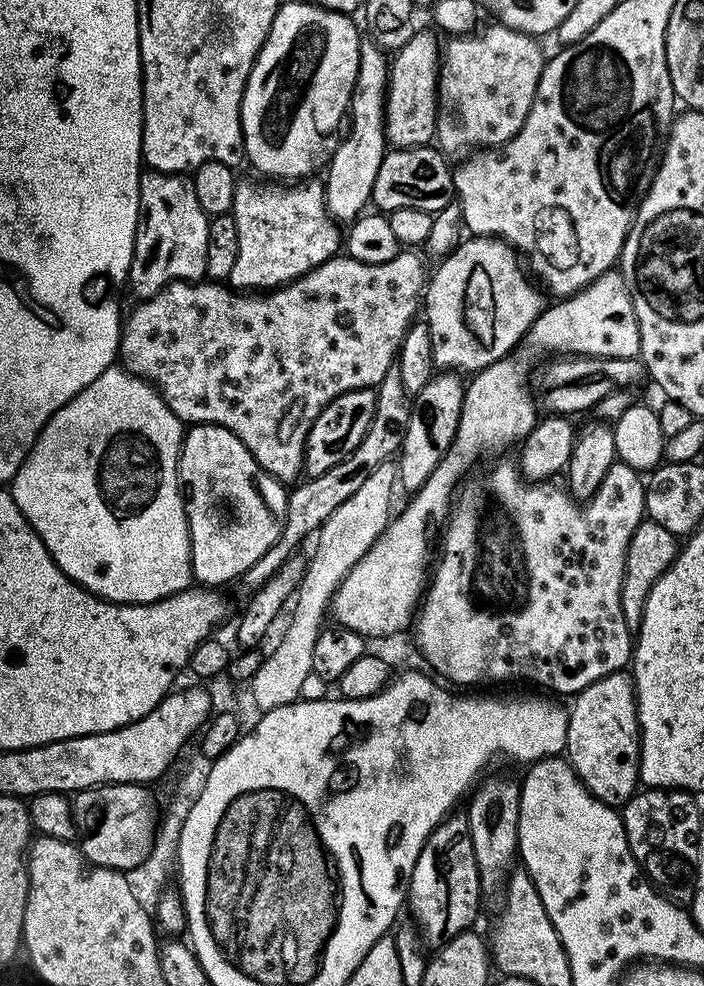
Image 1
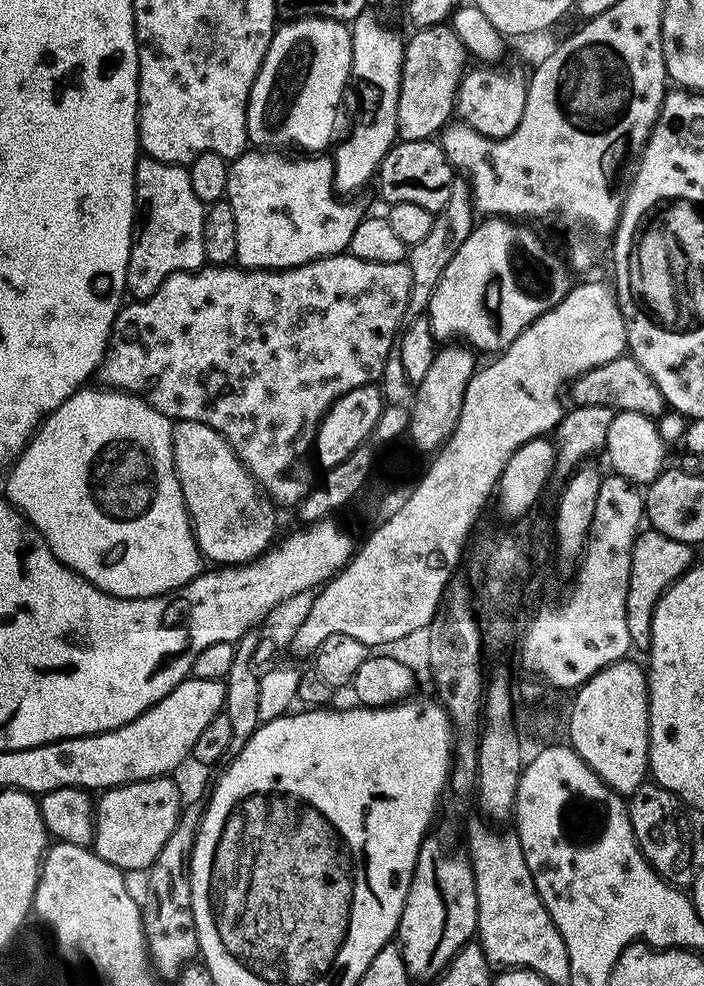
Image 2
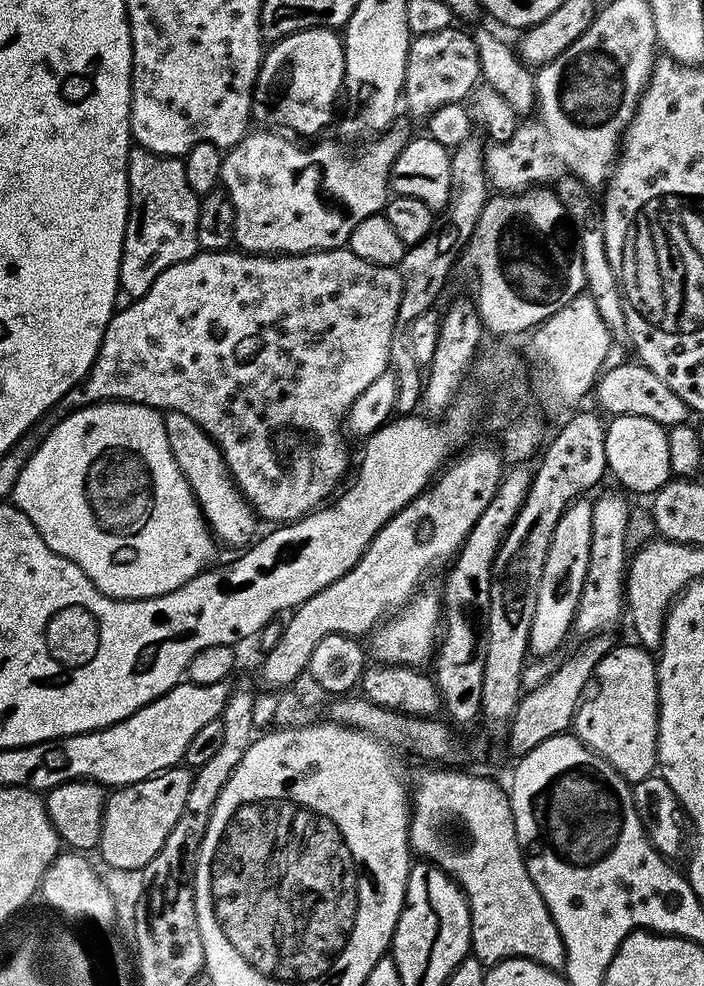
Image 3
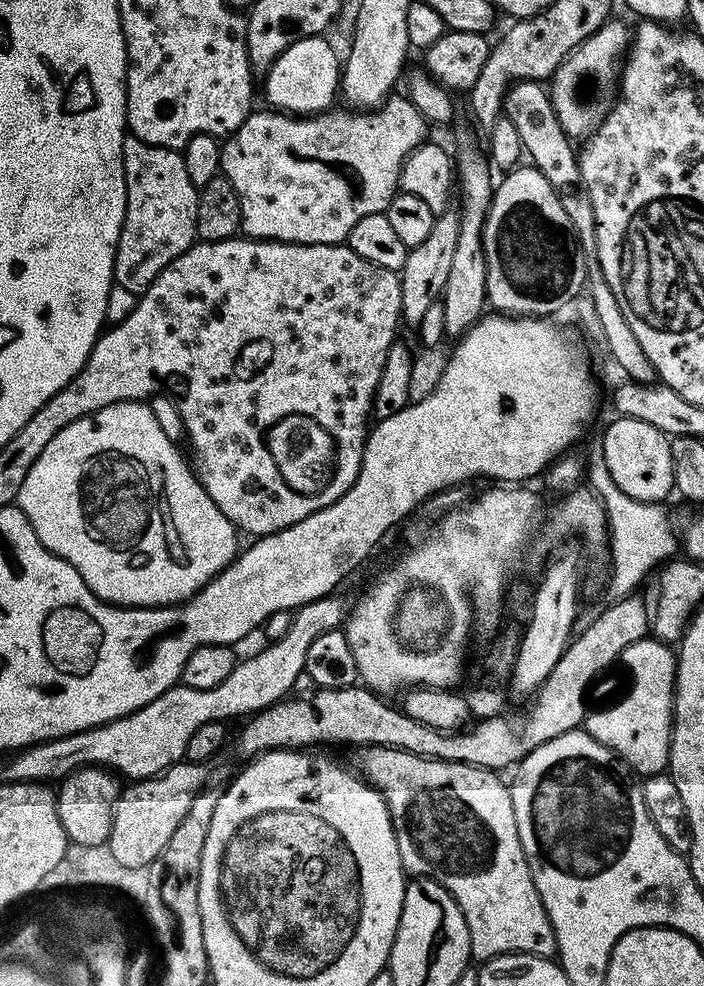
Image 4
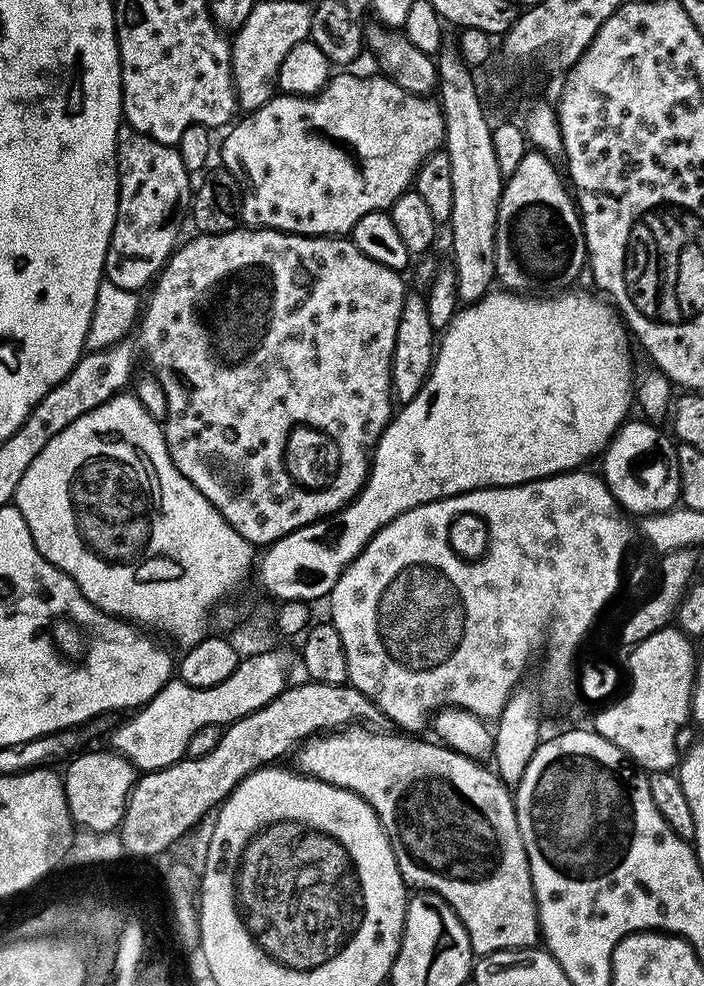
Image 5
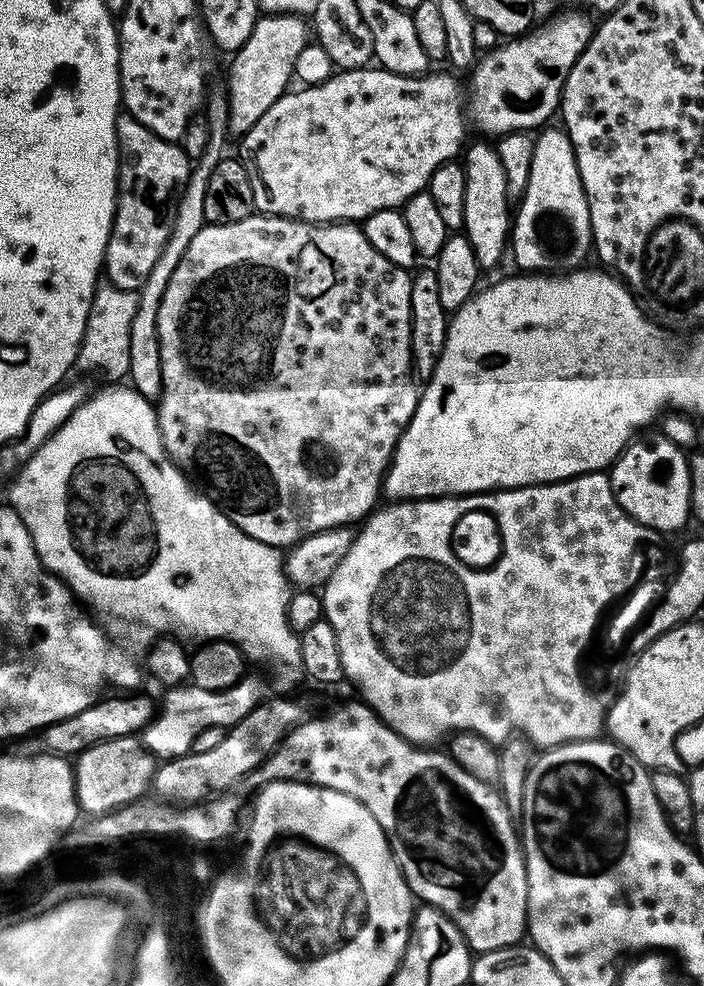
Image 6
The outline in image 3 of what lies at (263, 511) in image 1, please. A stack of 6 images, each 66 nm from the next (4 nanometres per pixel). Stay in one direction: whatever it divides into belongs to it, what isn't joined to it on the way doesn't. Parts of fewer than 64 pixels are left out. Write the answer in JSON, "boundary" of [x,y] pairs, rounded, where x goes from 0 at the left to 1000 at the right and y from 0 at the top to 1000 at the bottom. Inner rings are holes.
{"boundary":[[[237,417],[232,423],[243,459],[271,493],[303,543],[315,552],[318,550],[327,554],[338,554],[337,556],[351,555],[365,545],[369,529],[330,484],[324,482],[313,454],[273,424],[266,424],[257,417]]]}

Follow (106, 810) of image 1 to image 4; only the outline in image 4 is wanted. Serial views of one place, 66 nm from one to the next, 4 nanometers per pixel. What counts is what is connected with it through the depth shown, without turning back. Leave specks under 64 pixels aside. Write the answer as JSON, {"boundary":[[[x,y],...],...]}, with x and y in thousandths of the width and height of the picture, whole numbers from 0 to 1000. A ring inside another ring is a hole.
{"boundary":[[[257,773],[237,779],[226,787],[183,794],[172,802],[170,808],[165,810],[159,841],[151,859],[173,878],[207,878],[224,870],[241,854],[247,842],[253,841],[259,830],[264,829],[270,815],[297,794],[295,781],[287,775]]]}

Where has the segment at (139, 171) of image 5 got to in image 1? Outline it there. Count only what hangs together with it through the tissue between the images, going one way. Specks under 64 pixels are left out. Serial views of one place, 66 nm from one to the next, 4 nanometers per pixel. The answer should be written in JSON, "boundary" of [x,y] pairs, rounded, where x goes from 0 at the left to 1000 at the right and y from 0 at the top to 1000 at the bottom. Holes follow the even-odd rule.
{"boundary":[[[206,173],[199,180],[199,227],[193,230],[190,258],[182,275],[180,291],[200,305],[223,300],[234,290],[253,284],[284,286],[295,279],[293,248],[297,245],[297,219],[281,209],[271,177],[253,174]]]}

